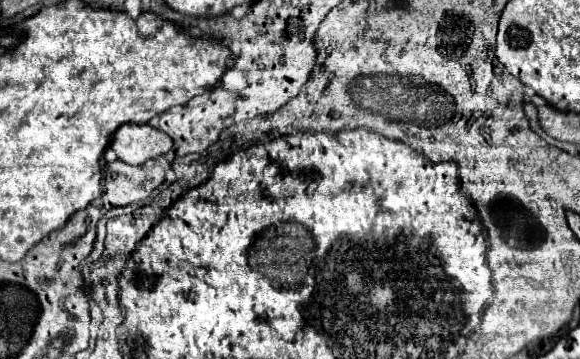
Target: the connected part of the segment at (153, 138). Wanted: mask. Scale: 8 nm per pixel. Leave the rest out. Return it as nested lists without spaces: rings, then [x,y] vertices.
[[[124,124],[116,130],[110,148],[126,164],[140,166],[172,150],[174,140],[150,124]]]

